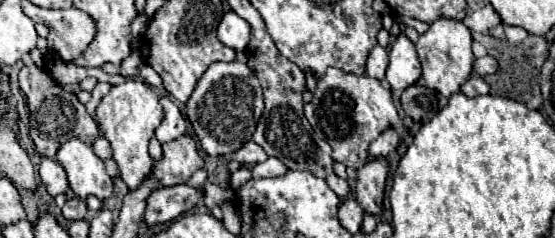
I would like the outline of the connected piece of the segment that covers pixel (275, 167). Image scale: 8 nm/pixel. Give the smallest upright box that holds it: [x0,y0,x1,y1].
[252,158,288,178]

